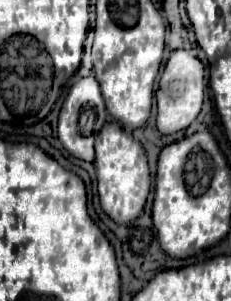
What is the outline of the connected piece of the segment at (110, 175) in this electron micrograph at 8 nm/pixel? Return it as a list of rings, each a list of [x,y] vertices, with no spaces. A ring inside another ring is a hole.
[[[107,122],[95,138],[95,170],[103,212],[117,224],[133,222],[143,212],[151,188],[151,176],[143,146],[133,140],[133,136],[127,134],[121,126],[115,126],[115,122]]]

